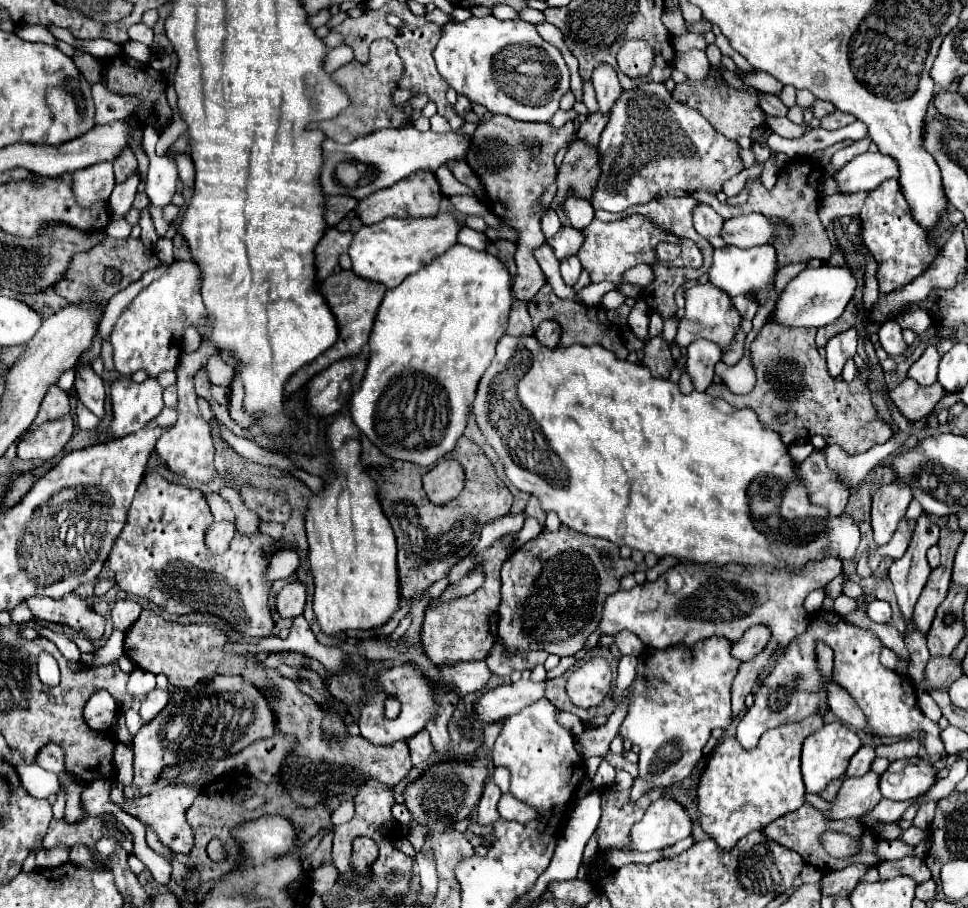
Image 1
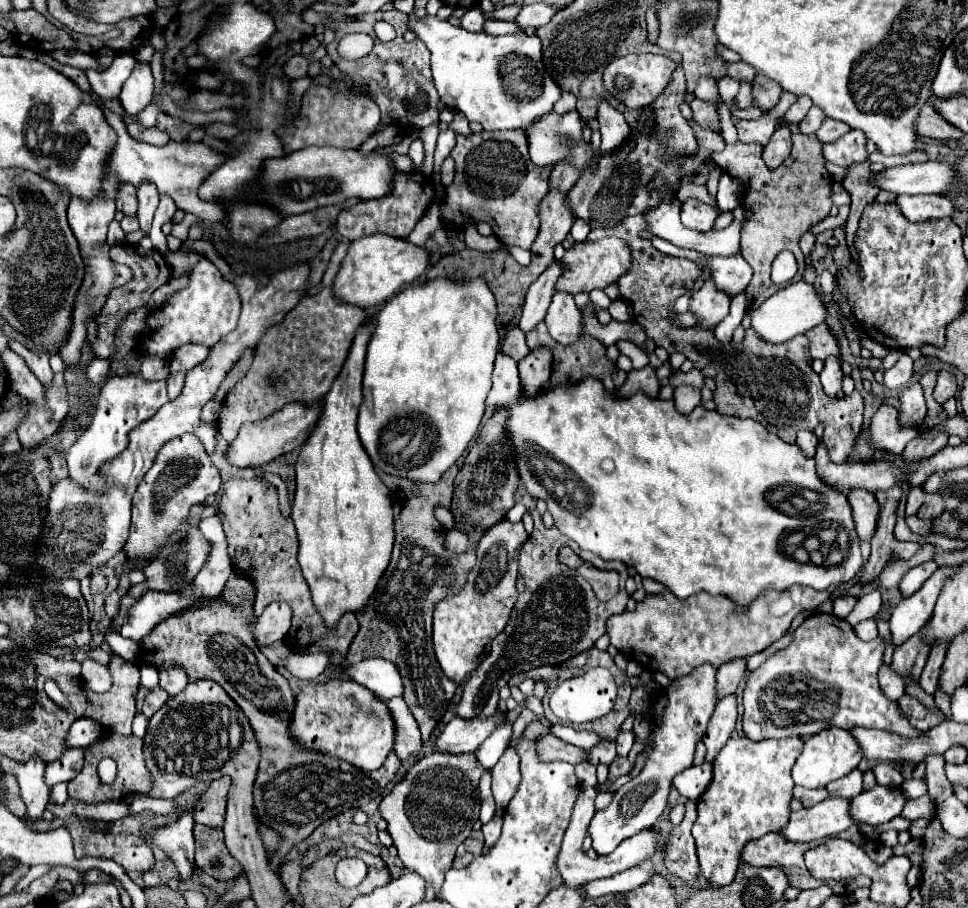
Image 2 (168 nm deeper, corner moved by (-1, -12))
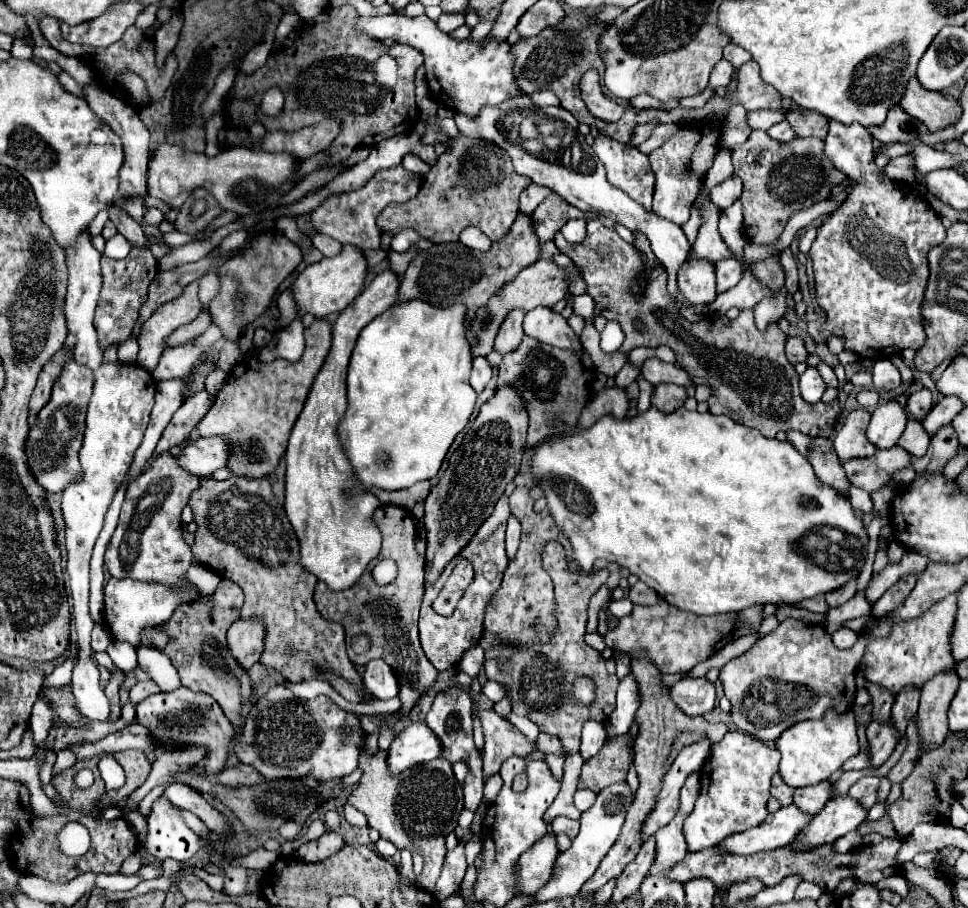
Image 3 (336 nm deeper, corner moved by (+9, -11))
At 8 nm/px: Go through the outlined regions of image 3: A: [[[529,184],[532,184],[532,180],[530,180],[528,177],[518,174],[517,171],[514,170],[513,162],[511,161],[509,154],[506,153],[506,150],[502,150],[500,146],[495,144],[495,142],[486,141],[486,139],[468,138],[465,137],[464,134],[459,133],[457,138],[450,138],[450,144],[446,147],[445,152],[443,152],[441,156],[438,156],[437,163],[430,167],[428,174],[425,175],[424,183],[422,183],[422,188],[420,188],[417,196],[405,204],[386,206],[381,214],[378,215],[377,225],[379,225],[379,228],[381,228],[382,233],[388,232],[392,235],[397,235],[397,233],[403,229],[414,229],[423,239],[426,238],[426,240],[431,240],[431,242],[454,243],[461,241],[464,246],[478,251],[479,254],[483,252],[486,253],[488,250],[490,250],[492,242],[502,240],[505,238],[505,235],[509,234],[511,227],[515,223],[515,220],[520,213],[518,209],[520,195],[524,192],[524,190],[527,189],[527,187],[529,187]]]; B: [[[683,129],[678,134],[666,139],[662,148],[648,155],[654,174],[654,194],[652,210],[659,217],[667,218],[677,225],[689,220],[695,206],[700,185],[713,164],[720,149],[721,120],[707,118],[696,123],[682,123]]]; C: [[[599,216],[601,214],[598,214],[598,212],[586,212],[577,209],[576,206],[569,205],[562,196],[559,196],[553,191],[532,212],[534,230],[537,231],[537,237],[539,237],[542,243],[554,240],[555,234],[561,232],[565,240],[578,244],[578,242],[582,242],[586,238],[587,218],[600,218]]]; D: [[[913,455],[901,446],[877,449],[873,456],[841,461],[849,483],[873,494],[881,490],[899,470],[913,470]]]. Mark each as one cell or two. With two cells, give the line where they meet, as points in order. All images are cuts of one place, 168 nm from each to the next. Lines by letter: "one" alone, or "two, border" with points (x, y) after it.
A: two, border (459, 240), (458, 235), (460, 232), (468, 225), (474, 225), (492, 241)
B: one
C: two, border (586, 221), (581, 218), (571, 218), (560, 231)
D: one

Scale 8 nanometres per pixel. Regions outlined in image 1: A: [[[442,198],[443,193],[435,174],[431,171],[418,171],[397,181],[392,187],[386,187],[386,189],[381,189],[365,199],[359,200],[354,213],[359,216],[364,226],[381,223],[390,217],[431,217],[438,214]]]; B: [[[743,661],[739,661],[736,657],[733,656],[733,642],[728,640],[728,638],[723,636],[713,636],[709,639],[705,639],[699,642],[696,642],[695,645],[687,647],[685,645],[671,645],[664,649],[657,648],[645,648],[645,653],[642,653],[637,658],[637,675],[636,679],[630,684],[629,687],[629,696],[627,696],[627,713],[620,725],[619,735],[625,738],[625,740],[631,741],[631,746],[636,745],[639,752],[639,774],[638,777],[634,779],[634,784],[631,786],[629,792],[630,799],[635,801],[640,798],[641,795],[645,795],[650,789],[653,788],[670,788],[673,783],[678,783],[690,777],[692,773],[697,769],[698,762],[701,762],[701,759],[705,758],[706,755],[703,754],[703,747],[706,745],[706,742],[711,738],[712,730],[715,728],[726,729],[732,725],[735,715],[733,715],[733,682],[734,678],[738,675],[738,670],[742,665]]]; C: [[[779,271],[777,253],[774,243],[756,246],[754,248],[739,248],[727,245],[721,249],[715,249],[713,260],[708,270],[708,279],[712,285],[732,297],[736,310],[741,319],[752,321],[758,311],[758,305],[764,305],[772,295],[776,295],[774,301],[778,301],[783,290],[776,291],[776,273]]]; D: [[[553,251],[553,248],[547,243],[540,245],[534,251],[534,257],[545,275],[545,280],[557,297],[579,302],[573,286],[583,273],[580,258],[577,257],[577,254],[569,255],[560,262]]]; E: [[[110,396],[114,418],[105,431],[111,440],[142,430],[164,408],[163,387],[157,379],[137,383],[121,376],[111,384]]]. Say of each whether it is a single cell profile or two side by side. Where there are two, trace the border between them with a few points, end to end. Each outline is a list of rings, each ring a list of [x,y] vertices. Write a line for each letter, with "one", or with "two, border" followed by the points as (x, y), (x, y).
A: one
B: one
C: two, border (732, 297), (737, 293), (748, 293), (758, 304)
D: two, border (561, 262), (559, 266), (560, 276), (566, 284), (572, 286)
E: one

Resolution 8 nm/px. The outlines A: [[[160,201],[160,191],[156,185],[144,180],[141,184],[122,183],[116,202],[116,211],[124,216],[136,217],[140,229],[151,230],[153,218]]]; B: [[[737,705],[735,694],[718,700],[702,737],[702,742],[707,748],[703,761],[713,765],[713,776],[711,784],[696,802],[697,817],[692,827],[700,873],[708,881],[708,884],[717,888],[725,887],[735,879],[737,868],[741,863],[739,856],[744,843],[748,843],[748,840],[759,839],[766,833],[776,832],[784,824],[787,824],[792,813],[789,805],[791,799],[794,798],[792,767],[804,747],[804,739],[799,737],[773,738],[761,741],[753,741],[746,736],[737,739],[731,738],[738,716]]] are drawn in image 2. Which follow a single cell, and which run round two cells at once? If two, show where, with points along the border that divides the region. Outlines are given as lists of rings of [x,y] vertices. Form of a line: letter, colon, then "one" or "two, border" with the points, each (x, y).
A: two, border (137, 185), (135, 187), (136, 216)
B: two, border (730, 738), (718, 751), (712, 763)

